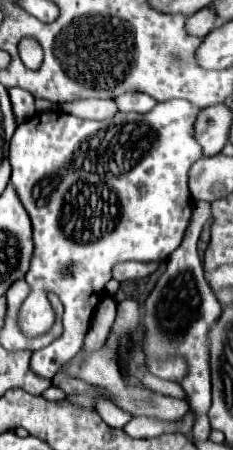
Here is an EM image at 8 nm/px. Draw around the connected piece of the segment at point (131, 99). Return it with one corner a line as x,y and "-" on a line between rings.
126,93
126,95
118,95
118,99
114,99
114,103
120,111
144,113
156,105
156,99
152,99
146,93

